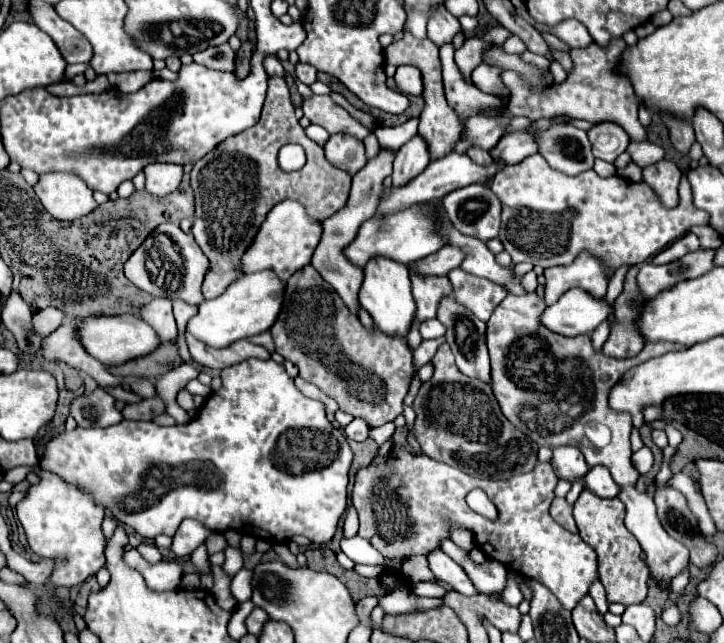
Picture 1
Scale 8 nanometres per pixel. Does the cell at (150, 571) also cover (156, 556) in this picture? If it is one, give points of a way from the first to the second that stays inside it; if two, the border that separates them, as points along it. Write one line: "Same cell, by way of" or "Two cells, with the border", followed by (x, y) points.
Two cells, with the border (135, 546), (137, 551), (139, 551), (139, 553), (144, 557), (144, 559), (146, 559), (149, 563), (160, 563), (160, 561), (164, 560)

